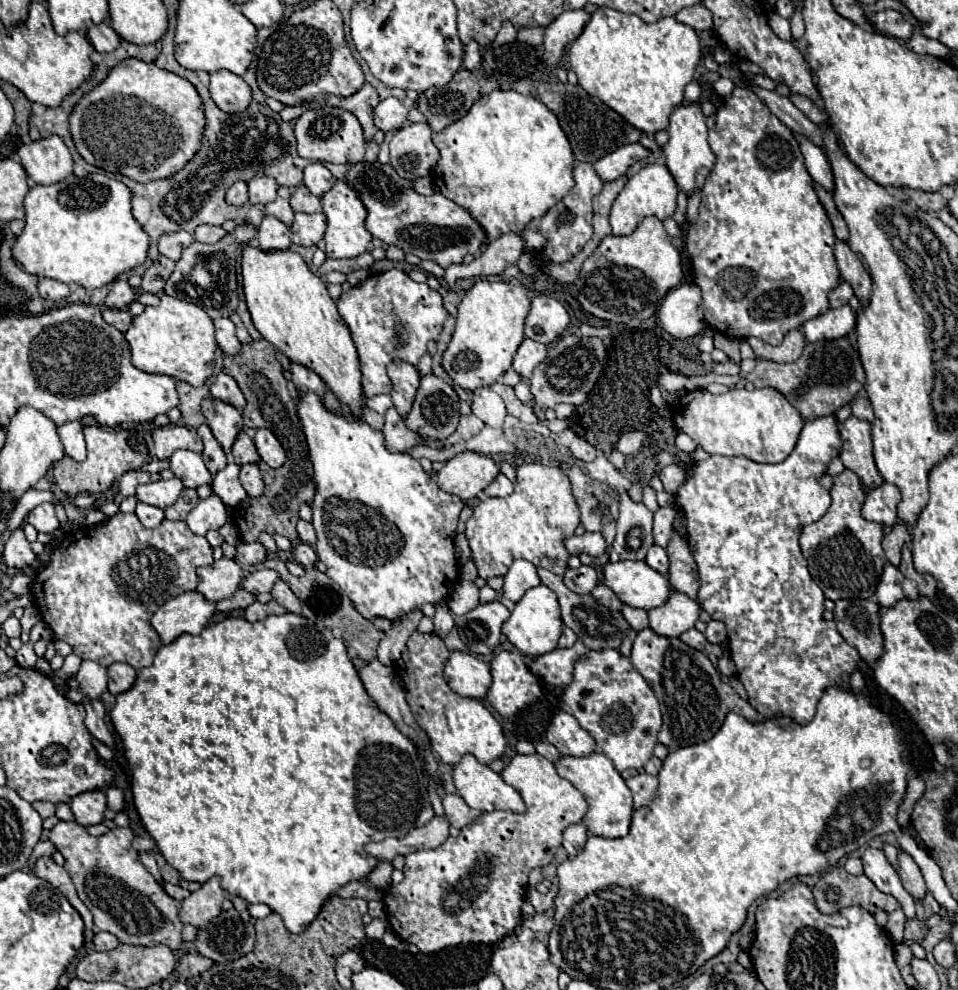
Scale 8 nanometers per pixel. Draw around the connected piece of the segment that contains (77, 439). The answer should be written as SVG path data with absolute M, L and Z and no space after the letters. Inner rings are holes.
M70 421L58 429L58 437L64 445L64 453L72 457L74 461L84 461L86 459L86 443L82 435L82 425L78 421Z

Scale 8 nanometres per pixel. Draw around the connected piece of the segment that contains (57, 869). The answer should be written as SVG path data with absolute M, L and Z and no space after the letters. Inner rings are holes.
M40 857L40 859L32 865L32 871L34 871L36 877L42 877L42 879L50 881L54 887L62 889L62 893L68 897L68 901L72 903L72 907L82 915L84 925L86 925L86 933L84 933L84 935L86 935L86 947L90 947L90 945L92 945L92 937L94 937L94 933L92 933L92 913L90 913L90 911L86 909L86 905L78 899L76 889L74 889L74 885L72 885L72 879L70 879L70 875L64 871L64 867L56 865L52 857Z

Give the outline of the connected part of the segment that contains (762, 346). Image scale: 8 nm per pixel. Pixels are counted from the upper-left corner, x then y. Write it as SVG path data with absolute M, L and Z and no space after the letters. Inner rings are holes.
M794 329L794 331L786 333L784 341L776 347L772 347L760 339L754 339L754 337L750 337L748 343L752 345L758 359L768 359L774 363L792 363L802 355L802 349L806 345L806 337L800 329Z

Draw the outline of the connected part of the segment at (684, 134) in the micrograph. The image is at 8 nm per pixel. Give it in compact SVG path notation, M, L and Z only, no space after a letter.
M688 103L688 105L680 105L672 111L670 115L670 125L668 125L668 143L662 147L664 153L664 161L670 169L670 173L674 175L676 183L680 189L684 189L686 193L700 189L708 177L708 173L714 167L716 157L710 151L708 145L708 127L706 127L706 115L702 113L698 103Z

